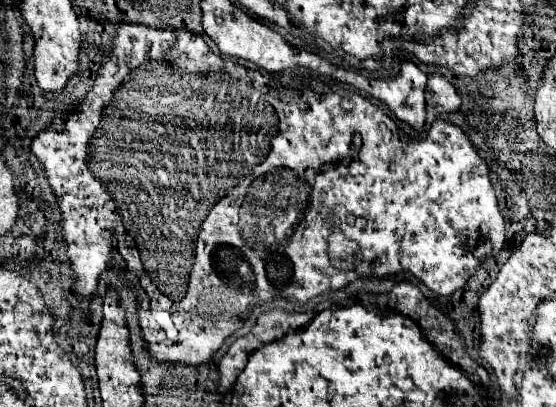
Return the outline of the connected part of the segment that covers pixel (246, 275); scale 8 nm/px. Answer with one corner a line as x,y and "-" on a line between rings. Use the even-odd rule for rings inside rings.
122,23
118,29
118,35
114,37
114,43
112,43
112,57
96,73
94,89
76,105
74,113
68,117
68,121
64,123
64,127
60,131
56,131
52,127
42,131
34,139
32,151
44,165
46,177
52,185
52,191
58,199
58,205
62,211
62,217
64,217
62,233
64,233
64,239
68,241
68,257
72,261
74,277
76,277
76,293
80,295
80,305
84,307
84,313
88,313
88,309
86,309
88,299
96,293
100,273
106,271
106,267
108,267
108,257
112,251
110,234
112,233
118,239
118,251
126,259
128,269
134,275
138,275
142,289
148,291
150,305
146,311
140,311
140,325
142,325
144,341
148,343
152,357
156,357
158,361
168,361
168,363
174,363
174,361
190,363
190,365
208,363
210,357
220,349
222,341
228,335
232,335
236,329
240,329
240,315
246,313
248,307
258,307
264,301
280,299
280,297
290,299
292,303
304,303
310,297
316,297
326,291
336,291
336,289
348,285
352,281
352,277
354,279
360,275
370,277
373,275
372,261
376,261
376,259
380,259
382,267
385,267
385,269
380,269
380,275
410,271
428,289
432,289
440,295
448,295
448,293
464,287
468,277
476,271
480,259
478,259
478,253
472,253
472,251
484,241
484,237
489,235
491,241
495,241
492,249
500,249
500,245
504,243
504,219
498,209
498,201
496,201
496,195
494,195
494,189
492,189
492,183
488,177
488,165
484,159
478,157
478,153
474,151
472,143
468,141
468,137
462,133
460,127
456,127
444,119
436,119
432,123
430,131
426,133
426,137
420,139
418,133
414,133
408,125
394,121
382,109
378,109
376,105
372,105
368,99
364,99
358,93
352,93
338,85
322,85
318,91
312,87
298,87
298,89
290,87
286,81
282,81
282,77
252,71
252,69
246,69
244,65
222,59
220,55
210,51
210,47
204,43
204,39
200,35
196,35
188,29
182,29
182,27
154,31
154,29
148,29
146,25
-
358,135
360,135
360,151
358,151
358,155
354,155
350,159
348,153
-
308,169
316,171
314,179
308,181
310,185
304,181
-
334,233
342,233
346,239
350,239
358,245
358,249
362,253
362,262
358,267
334,267
332,259
330,259
330,263
328,263
330,273
324,273
322,269
318,269
314,265
314,259
320,257
320,251
316,253
314,247
324,243
328,249
328,237

